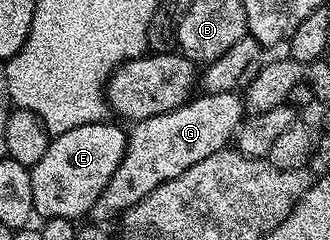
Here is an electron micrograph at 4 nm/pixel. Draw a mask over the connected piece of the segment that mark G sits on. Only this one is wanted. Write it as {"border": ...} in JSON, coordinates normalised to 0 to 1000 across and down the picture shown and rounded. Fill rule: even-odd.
{"border":[[[715,379],[621,383],[615,400],[585,400],[536,454],[409,508],[385,542],[388,604],[333,763],[321,763],[276,871],[282,908],[348,908],[355,896],[373,896],[385,871],[406,863],[442,813],[455,813],[455,796],[552,729],[579,683],[600,679],[606,663],[624,658],[624,646],[682,617],[712,575],[727,508],[745,483],[730,392]]]}

